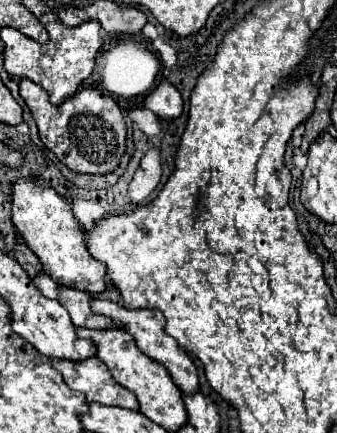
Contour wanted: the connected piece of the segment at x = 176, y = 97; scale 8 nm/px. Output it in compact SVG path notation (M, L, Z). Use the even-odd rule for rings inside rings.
M164 79L150 95L146 95L144 107L158 115L162 121L178 119L182 113L182 97L176 87L168 79Z

